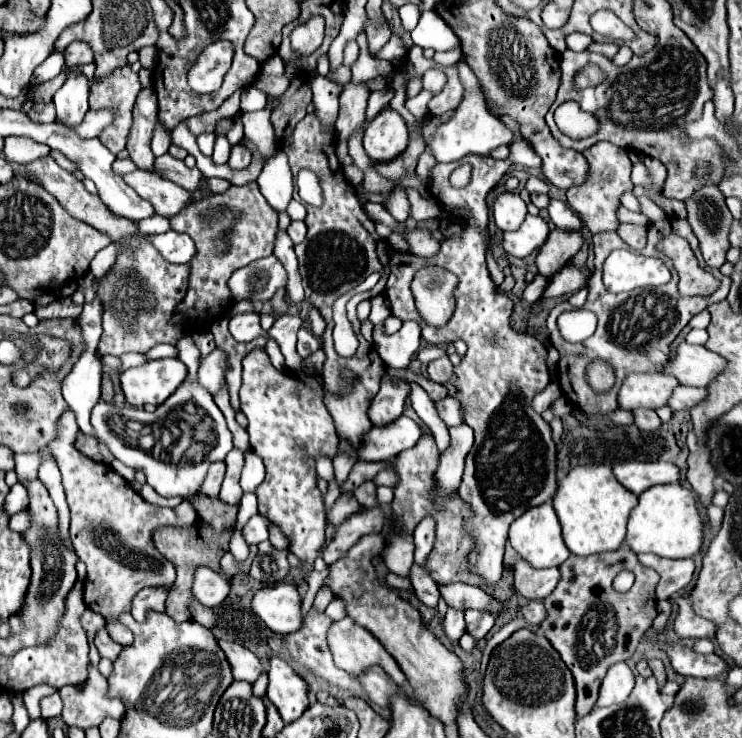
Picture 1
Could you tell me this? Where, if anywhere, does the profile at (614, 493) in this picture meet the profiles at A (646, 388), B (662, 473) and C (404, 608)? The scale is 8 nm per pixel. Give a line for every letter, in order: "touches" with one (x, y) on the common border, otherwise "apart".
A: apart
B: touches (622, 484)
C: apart

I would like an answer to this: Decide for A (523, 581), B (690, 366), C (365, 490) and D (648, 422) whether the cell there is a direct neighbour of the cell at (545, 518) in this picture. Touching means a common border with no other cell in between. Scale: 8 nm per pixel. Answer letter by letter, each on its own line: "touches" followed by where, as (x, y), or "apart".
A: touches (537, 567)
B: apart
C: apart
D: apart

